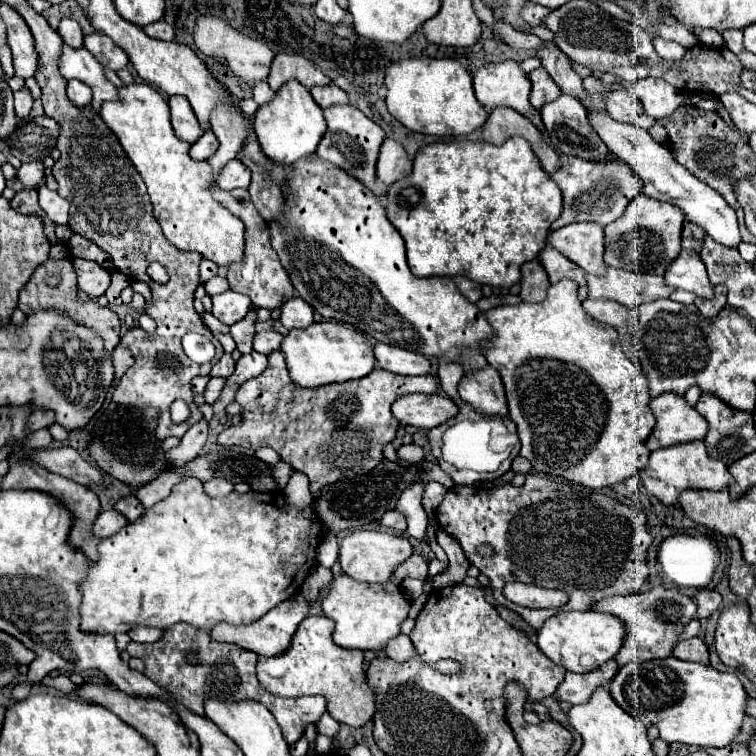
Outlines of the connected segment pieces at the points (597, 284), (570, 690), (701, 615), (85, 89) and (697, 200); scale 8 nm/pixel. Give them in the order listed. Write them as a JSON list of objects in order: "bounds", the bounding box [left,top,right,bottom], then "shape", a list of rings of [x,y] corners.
[{"bounds":[587,268,673,308],"shape":[[[607,268],[605,276],[587,274],[589,298],[593,300],[613,300],[629,308],[637,308],[645,302],[655,302],[659,298],[669,298],[673,288],[669,288],[663,276],[655,274],[633,274],[629,270]]]},{"bounds":[555,660,619,704],"shape":[[[609,660],[609,662],[605,662],[605,666],[601,666],[593,672],[587,672],[587,674],[567,672],[565,680],[557,688],[555,696],[569,704],[585,704],[597,688],[601,688],[613,680],[617,670],[619,670],[617,662]]]},{"bounds":[697,590,721,620],"shape":[[[701,590],[701,592],[697,594],[697,604],[699,604],[699,608],[697,608],[697,618],[699,618],[699,620],[705,620],[705,618],[709,618],[709,616],[719,608],[719,604],[721,604],[721,594],[719,594],[717,590]]]},{"bounds":[67,80,91,106],"shape":[[[69,80],[67,82],[67,96],[77,106],[85,106],[85,104],[91,102],[91,90],[89,90],[89,86],[81,84],[79,80]]]},{"bounds":[587,110,741,248],"shape":[[[593,110],[593,112],[587,112],[587,116],[589,116],[589,122],[591,122],[591,128],[609,146],[609,150],[617,158],[625,160],[641,176],[643,186],[645,186],[643,192],[647,196],[679,206],[683,210],[683,214],[687,216],[687,220],[693,222],[693,224],[699,224],[715,242],[719,242],[723,246],[733,246],[733,248],[739,246],[741,238],[739,238],[739,226],[737,226],[735,210],[723,200],[723,196],[719,192],[715,192],[713,188],[703,184],[687,168],[677,164],[667,146],[661,146],[659,142],[655,142],[647,130],[643,130],[635,124],[617,122],[605,112],[601,114],[599,110]]]}]

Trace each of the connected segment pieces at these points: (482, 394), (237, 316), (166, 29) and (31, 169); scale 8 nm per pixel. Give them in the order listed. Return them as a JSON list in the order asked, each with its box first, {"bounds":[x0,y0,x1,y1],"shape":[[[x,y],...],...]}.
[{"bounds":[459,366,507,416],"shape":[[[485,366],[475,372],[463,374],[459,382],[461,400],[469,402],[483,414],[507,416],[507,398],[503,390],[503,380],[493,366]]]},{"bounds":[213,290,251,326],"shape":[[[227,290],[223,294],[213,296],[213,316],[229,326],[239,322],[241,318],[245,318],[249,308],[251,308],[249,298],[237,294],[233,290]]]},{"bounds":[143,20,175,40],"shape":[[[165,20],[153,22],[153,24],[145,26],[143,30],[145,30],[145,34],[147,34],[147,36],[151,36],[151,38],[155,38],[155,40],[173,40],[173,38],[175,38],[173,28],[171,28]]]},{"bounds":[17,162,45,188],"shape":[[[43,162],[23,164],[23,166],[19,168],[17,178],[19,178],[19,182],[21,182],[25,188],[35,188],[35,186],[45,178],[45,166],[43,166]]]}]

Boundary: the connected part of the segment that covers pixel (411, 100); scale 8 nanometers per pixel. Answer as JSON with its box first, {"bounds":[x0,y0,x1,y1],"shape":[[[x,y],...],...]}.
{"bounds":[385,58,487,136],"shape":[[[409,58],[385,70],[387,108],[405,128],[431,136],[461,136],[483,126],[487,110],[473,94],[471,74],[455,60]]]}

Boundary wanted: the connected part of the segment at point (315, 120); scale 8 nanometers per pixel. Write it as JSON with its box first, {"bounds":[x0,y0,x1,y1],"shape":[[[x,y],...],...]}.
{"bounds":[253,80,327,166],"shape":[[[289,80],[275,92],[275,96],[269,102],[259,106],[259,110],[253,116],[253,130],[265,156],[269,156],[269,160],[273,162],[289,166],[317,150],[317,144],[323,138],[327,126],[323,110],[313,100],[309,88],[305,88],[297,80]]]}

